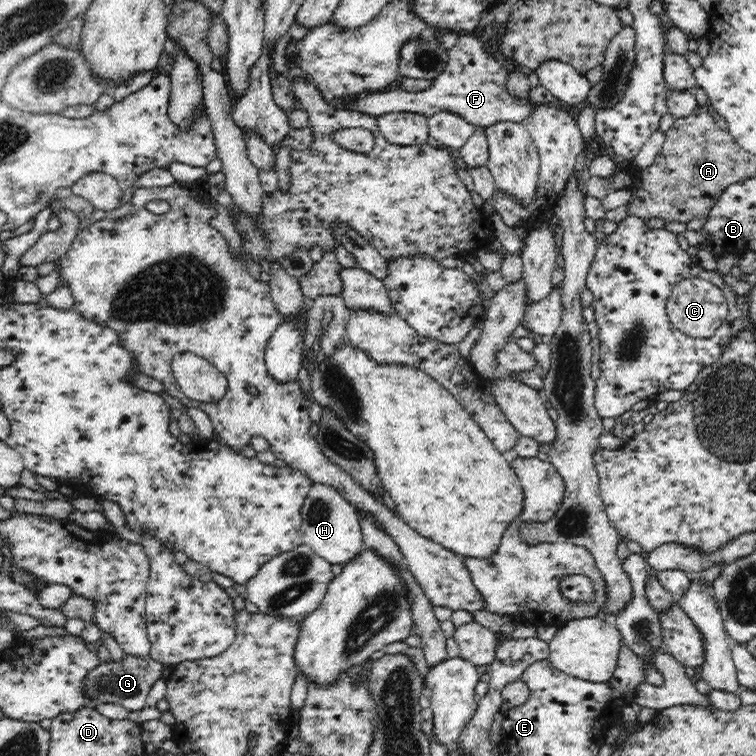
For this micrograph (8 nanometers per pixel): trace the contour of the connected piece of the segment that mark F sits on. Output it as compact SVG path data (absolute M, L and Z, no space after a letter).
M459 33L458 43L452 50L448 50L447 54L448 63L444 72L434 78L424 90L404 92L398 89L372 93L356 102L350 102L346 106L347 110L368 113L376 118L392 112L410 112L427 118L432 118L440 112L450 112L475 127L486 127L504 120L520 123L532 116L538 106L542 106L530 96L522 99L508 93L506 81L509 71L492 54L486 52L484 44L472 33Z

